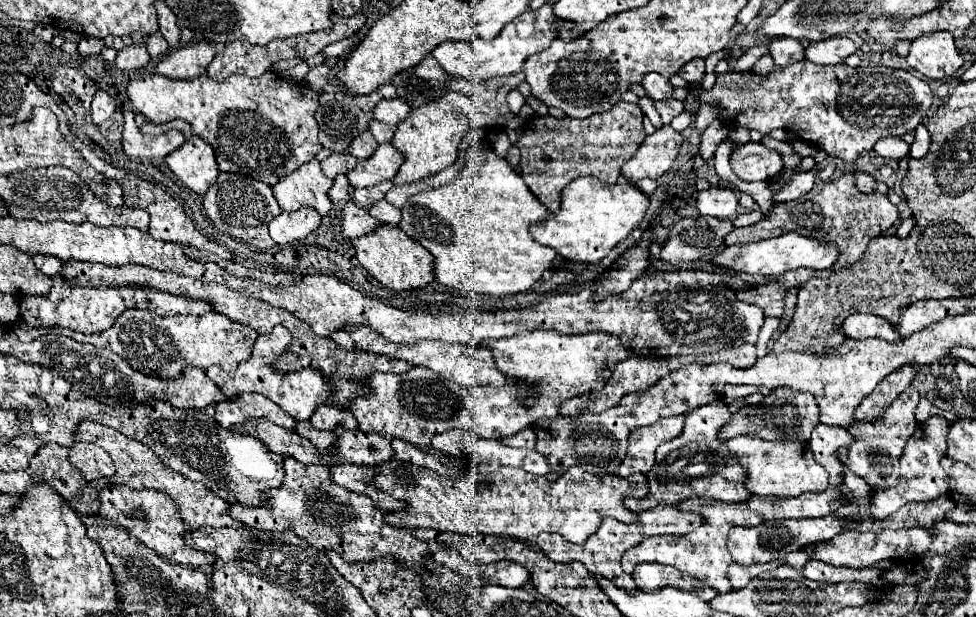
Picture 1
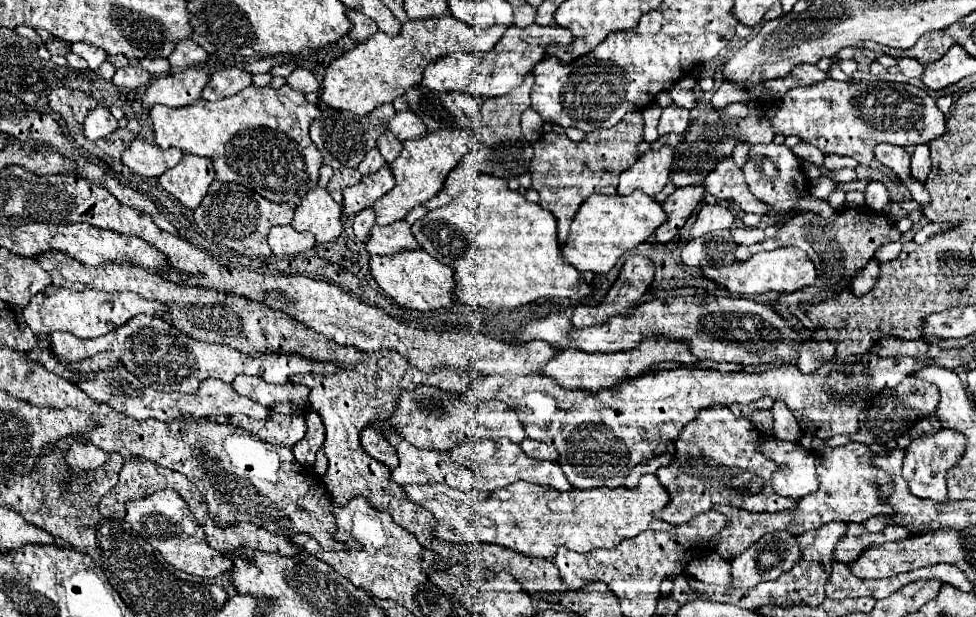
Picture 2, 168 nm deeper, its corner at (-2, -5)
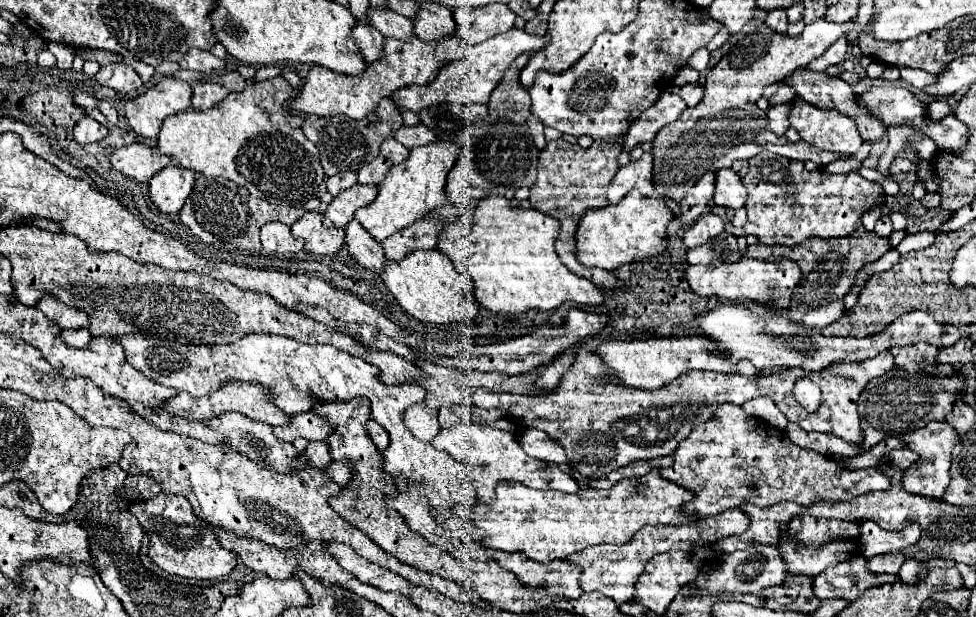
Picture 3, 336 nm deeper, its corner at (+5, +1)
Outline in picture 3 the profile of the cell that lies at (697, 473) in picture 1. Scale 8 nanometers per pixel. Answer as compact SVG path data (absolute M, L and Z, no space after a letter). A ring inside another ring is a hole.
M720 405L714 417L698 425L678 445L674 464L660 469L660 475L696 491L696 497L684 505L684 511L696 519L718 515L744 503L772 507L778 501L794 501L808 507L818 501L850 501L870 491L890 489L890 479L880 469L846 471L830 457L794 445L786 431L746 415L738 405Z

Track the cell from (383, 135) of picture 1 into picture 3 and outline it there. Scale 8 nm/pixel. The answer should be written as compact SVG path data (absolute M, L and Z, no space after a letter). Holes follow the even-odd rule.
M388 139L388 141L384 141L380 153L382 153L382 157L390 159L394 165L398 165L398 163L402 163L402 161L406 161L406 159L410 157L410 151L408 151L402 143L398 143L396 139Z

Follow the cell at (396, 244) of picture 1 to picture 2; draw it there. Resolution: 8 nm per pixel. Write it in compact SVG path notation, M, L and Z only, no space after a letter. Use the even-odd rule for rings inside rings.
M423 249L413 251L399 251L393 255L371 255L369 259L371 275L377 281L377 285L391 295L399 305L415 311L431 311L449 307L453 303L453 269L433 259Z

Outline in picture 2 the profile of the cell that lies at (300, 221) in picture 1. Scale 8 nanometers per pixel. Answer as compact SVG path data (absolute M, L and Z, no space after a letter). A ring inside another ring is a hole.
M291 225L271 227L267 241L277 255L289 255L289 245L315 245L315 235L307 231L295 231Z

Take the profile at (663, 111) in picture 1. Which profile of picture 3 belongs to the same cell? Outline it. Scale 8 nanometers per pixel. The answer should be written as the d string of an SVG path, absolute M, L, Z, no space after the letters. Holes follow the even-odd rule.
M662 93L660 101L652 109L646 109L632 125L630 125L630 137L624 141L624 151L632 151L636 145L642 145L646 141L652 141L656 131L664 125L670 125L678 119L678 115L686 109L686 103L676 93Z

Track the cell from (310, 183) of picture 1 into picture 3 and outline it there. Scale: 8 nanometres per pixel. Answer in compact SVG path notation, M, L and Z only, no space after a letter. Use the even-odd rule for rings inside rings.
M306 213L296 225L292 225L292 235L304 239L304 251L312 255L334 255L344 245L344 229L324 229L322 213Z

